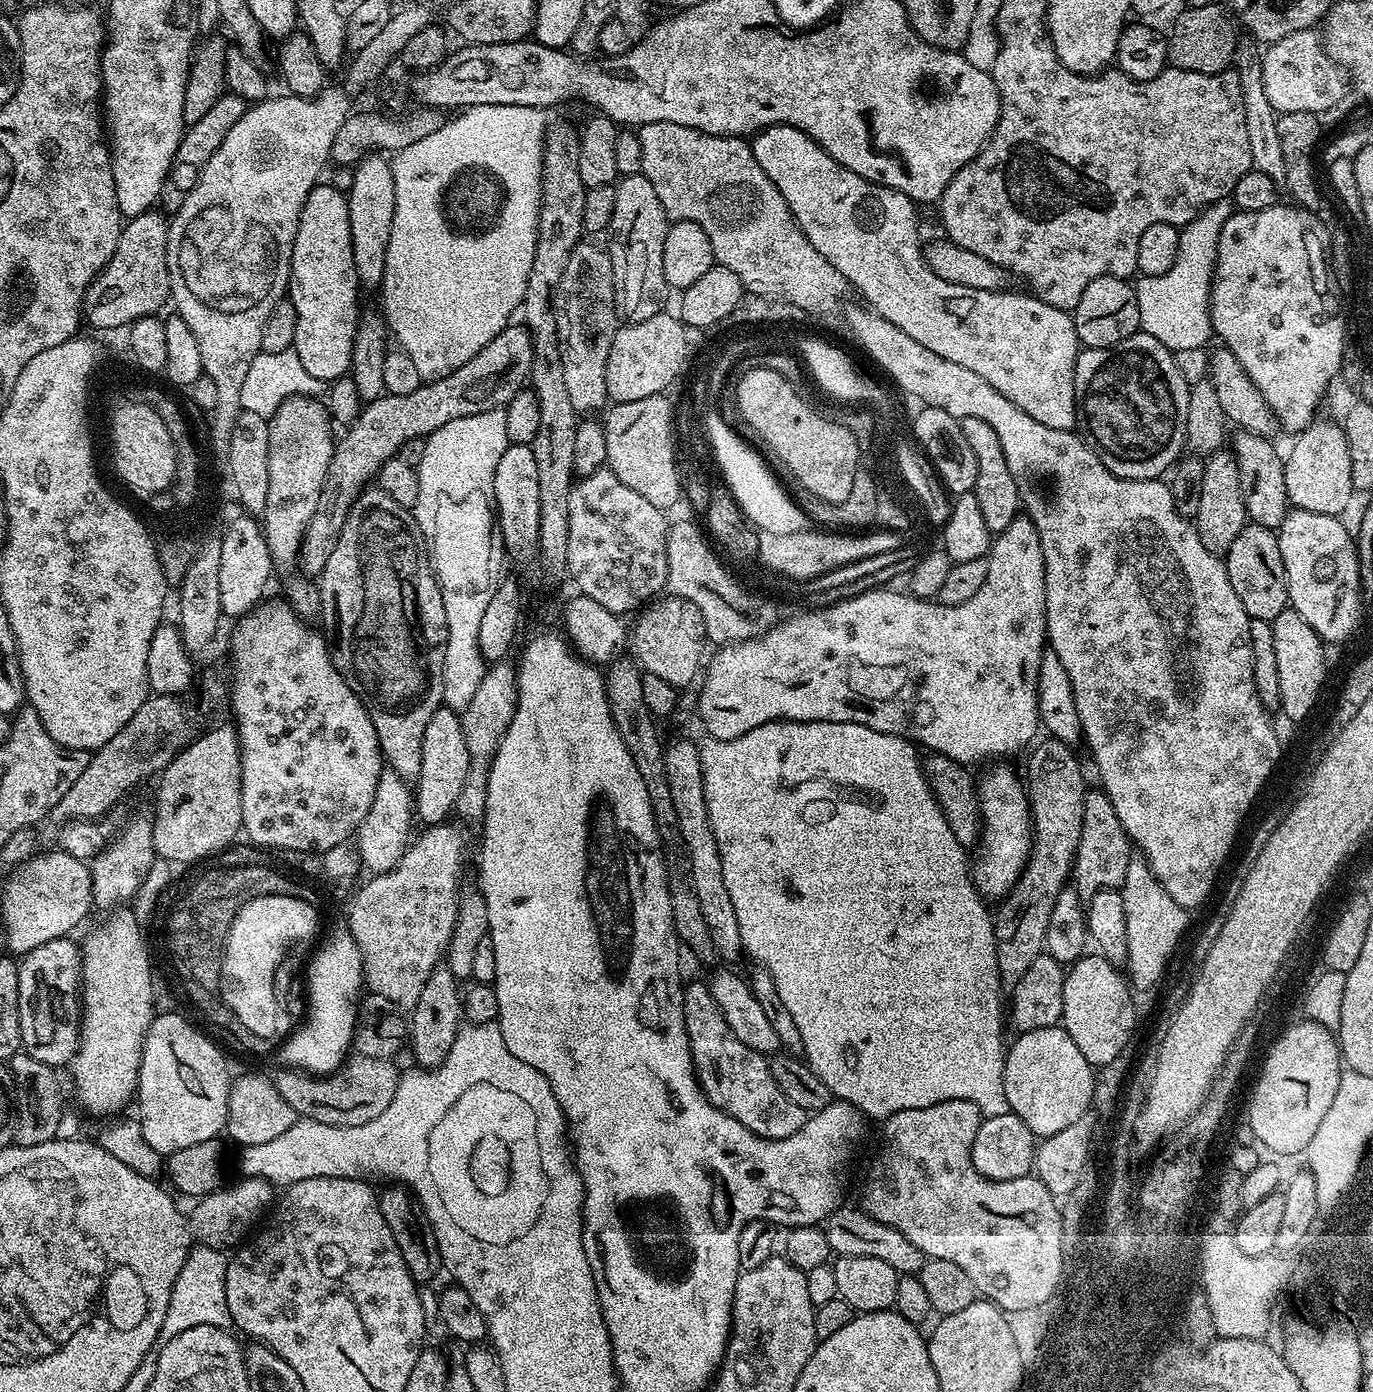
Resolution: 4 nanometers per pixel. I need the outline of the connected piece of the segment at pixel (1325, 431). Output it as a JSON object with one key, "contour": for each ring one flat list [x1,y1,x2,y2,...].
{"contour":[[1319,419,1295,437,1292,449,1286,452,1284,477,1286,494,1292,508,1310,510,1314,514,1339,516,1347,503,1354,499,1350,478,1350,446,1339,423]]}

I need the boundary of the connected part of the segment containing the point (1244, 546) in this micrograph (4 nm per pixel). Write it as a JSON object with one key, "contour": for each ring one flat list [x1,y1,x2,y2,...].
{"contour":[[1251,522,1245,524,1238,538,1234,538,1234,543,1223,561,1230,578,1230,586,1234,586,1238,602,1242,602,1246,614,1252,619,1271,622,1289,607,1286,566,1282,562,1282,550,1278,550,1278,538,1273,529]]}

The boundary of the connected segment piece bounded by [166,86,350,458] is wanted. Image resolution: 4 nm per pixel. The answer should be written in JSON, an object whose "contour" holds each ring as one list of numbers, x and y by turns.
{"contour":[[325,87,323,92,314,97,283,95,273,95,267,100,245,107,242,118,238,118,238,122,234,122,234,126,230,126,226,138,222,138,222,146,218,146,218,150,214,150,214,154,205,162,204,167,199,169,190,191,183,193,181,200,184,201,181,202,176,217,173,215,168,221,166,266,170,274,170,304,171,307,176,307,173,308,175,315,180,316,182,322,186,322,186,326,190,326,191,333,198,340,198,350,202,350,204,375,214,382,214,386,218,386,218,406,214,409,213,416,216,417,212,420,212,452,220,458,227,457,230,450,230,434,234,430,236,415,242,411,242,386,246,382,253,362,261,355,262,326,266,326,266,318,270,318,270,310,274,310,274,306,279,300,285,299,288,290,288,275,292,265,294,238,298,234,298,222,302,214,302,206,306,202,310,190,316,187,321,179,320,171,323,170,324,163,326,165,329,163,334,134,338,134,338,126,342,126,342,122,350,114,348,96,340,88]]}

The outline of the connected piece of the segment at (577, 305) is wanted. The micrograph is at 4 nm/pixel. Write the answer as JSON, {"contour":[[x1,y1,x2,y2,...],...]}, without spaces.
{"contour":[[581,242,574,248,559,282,554,306,562,371,565,372,565,387,570,403,578,414,594,414,608,402,605,390,606,358,609,357,614,334,620,327,612,257,603,247]]}

